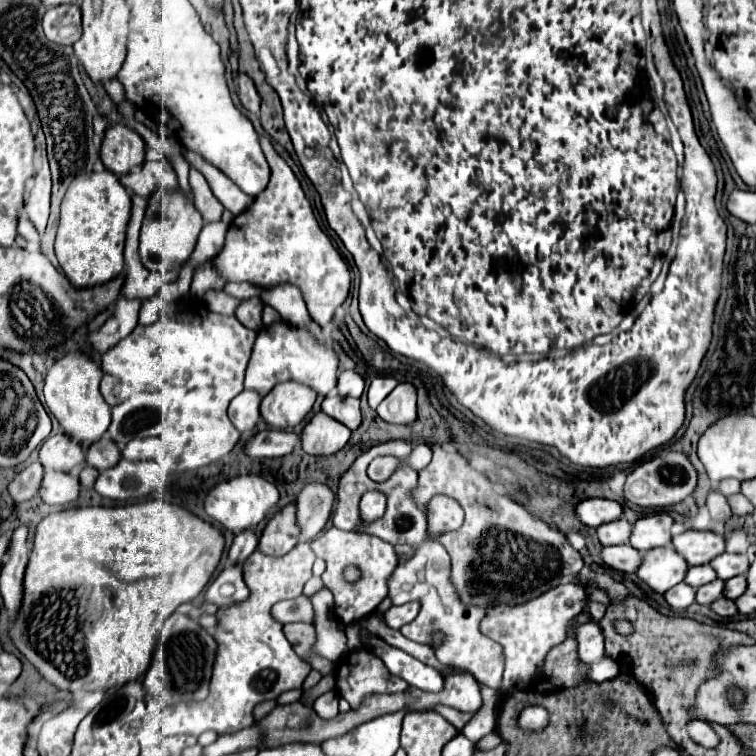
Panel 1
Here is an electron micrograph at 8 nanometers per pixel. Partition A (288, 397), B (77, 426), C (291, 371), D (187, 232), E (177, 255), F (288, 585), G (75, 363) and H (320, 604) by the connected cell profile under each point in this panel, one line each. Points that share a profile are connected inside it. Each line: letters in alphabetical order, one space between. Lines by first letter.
A
B G
C
D E
F
H

